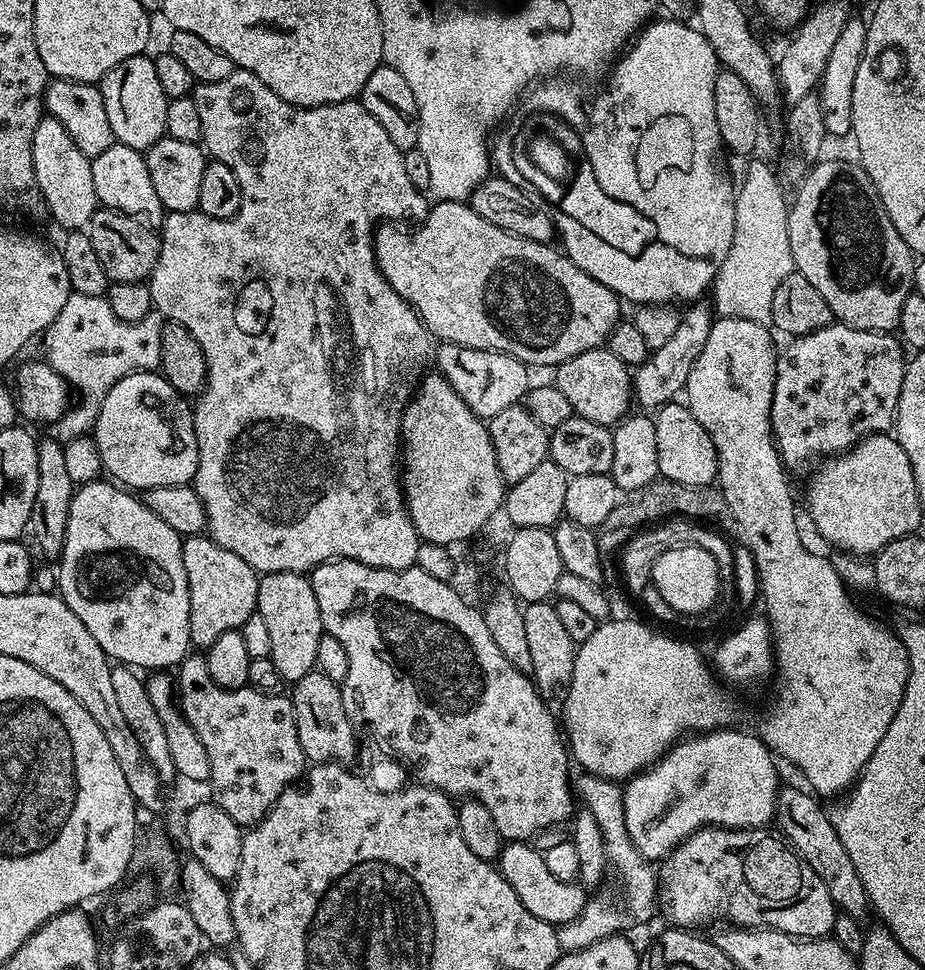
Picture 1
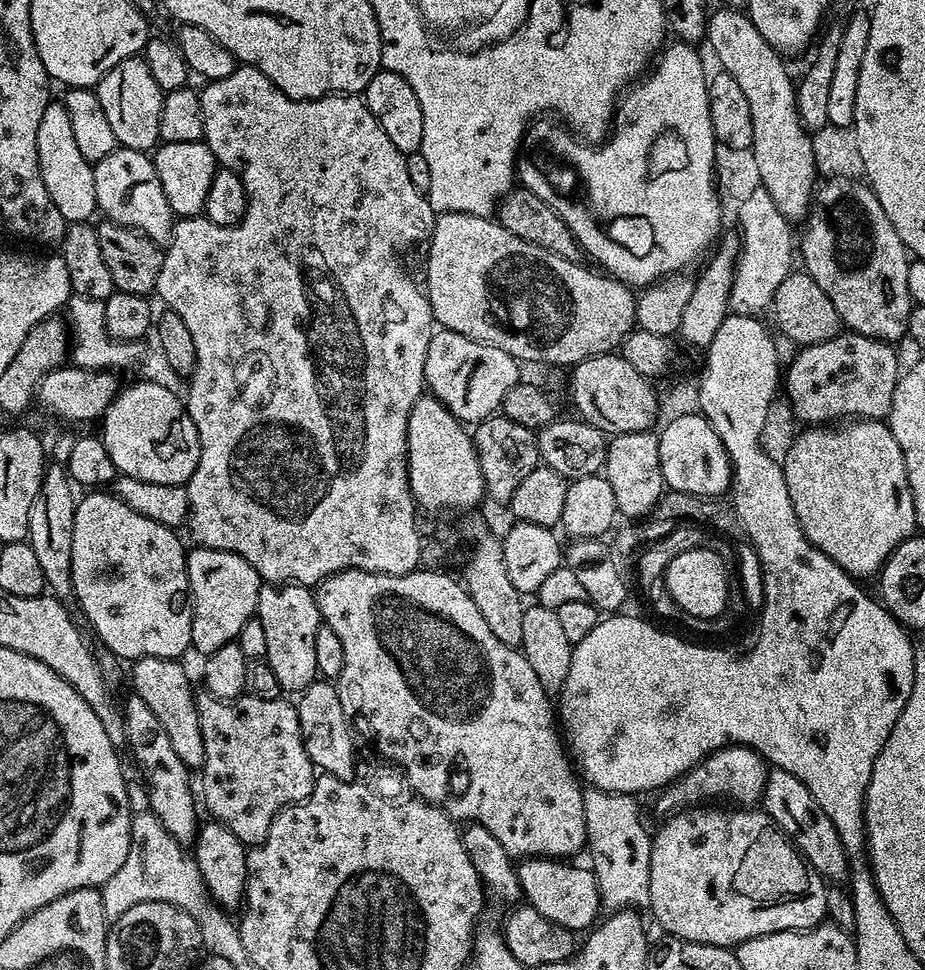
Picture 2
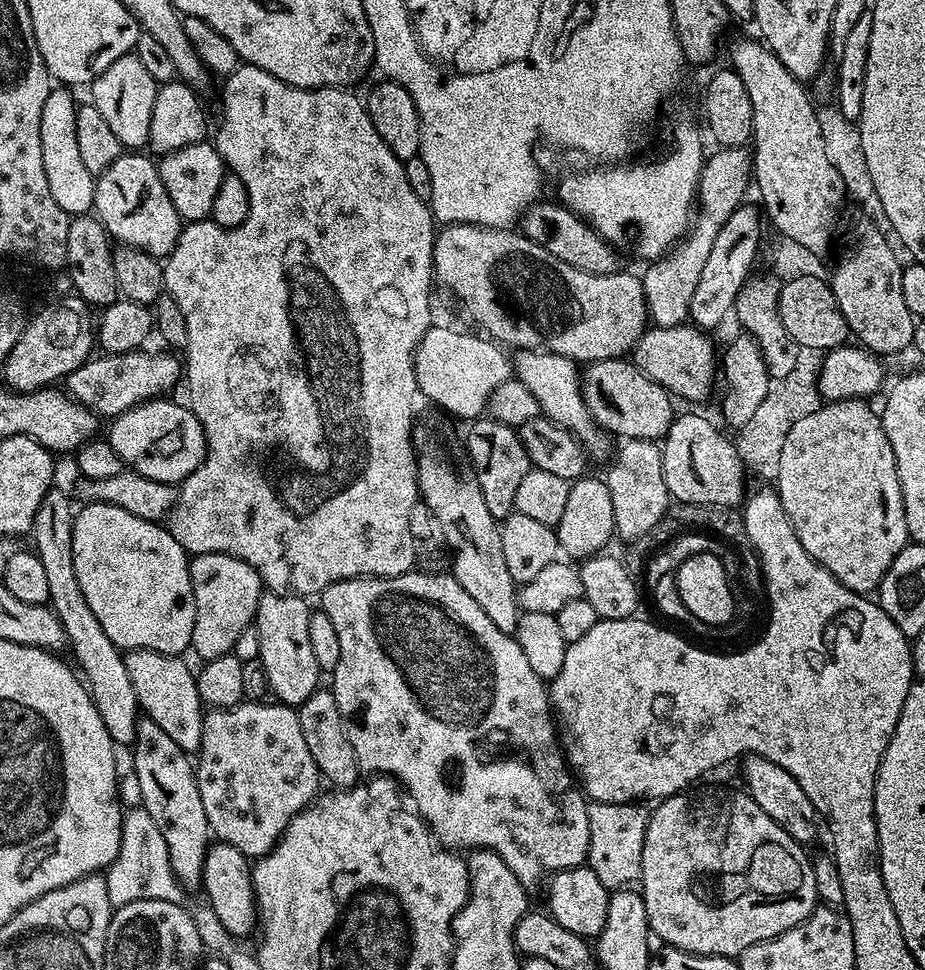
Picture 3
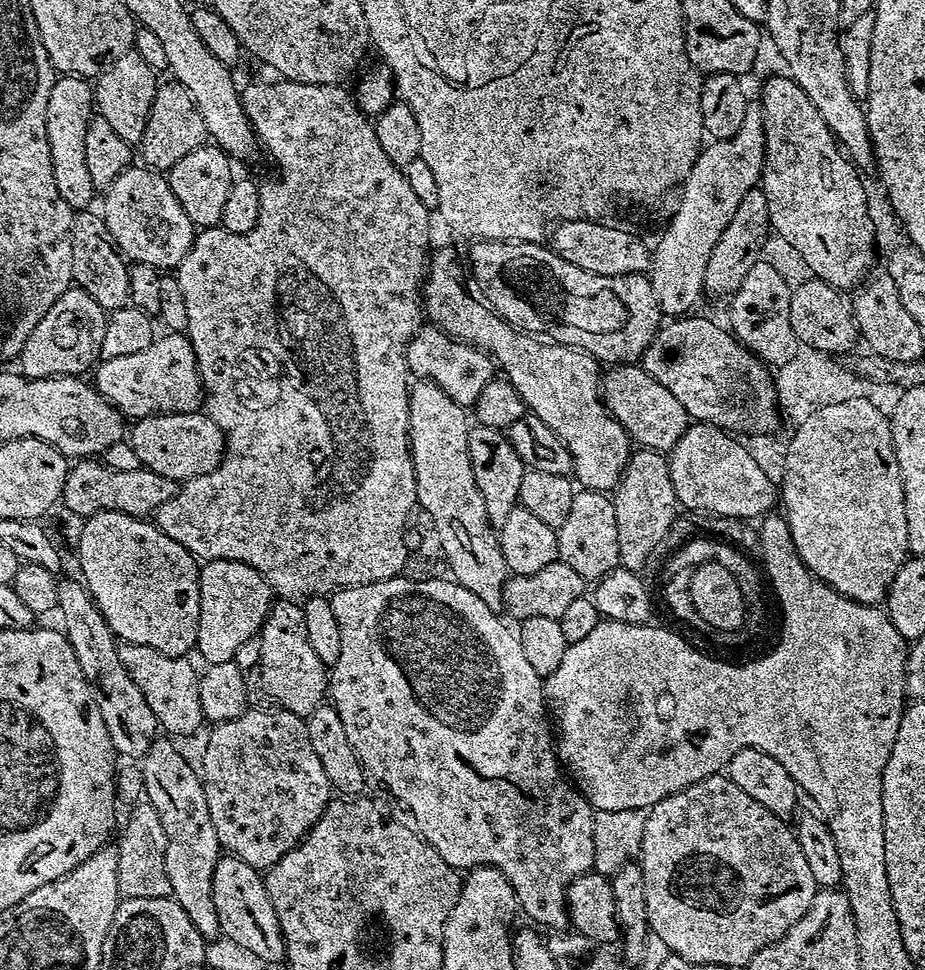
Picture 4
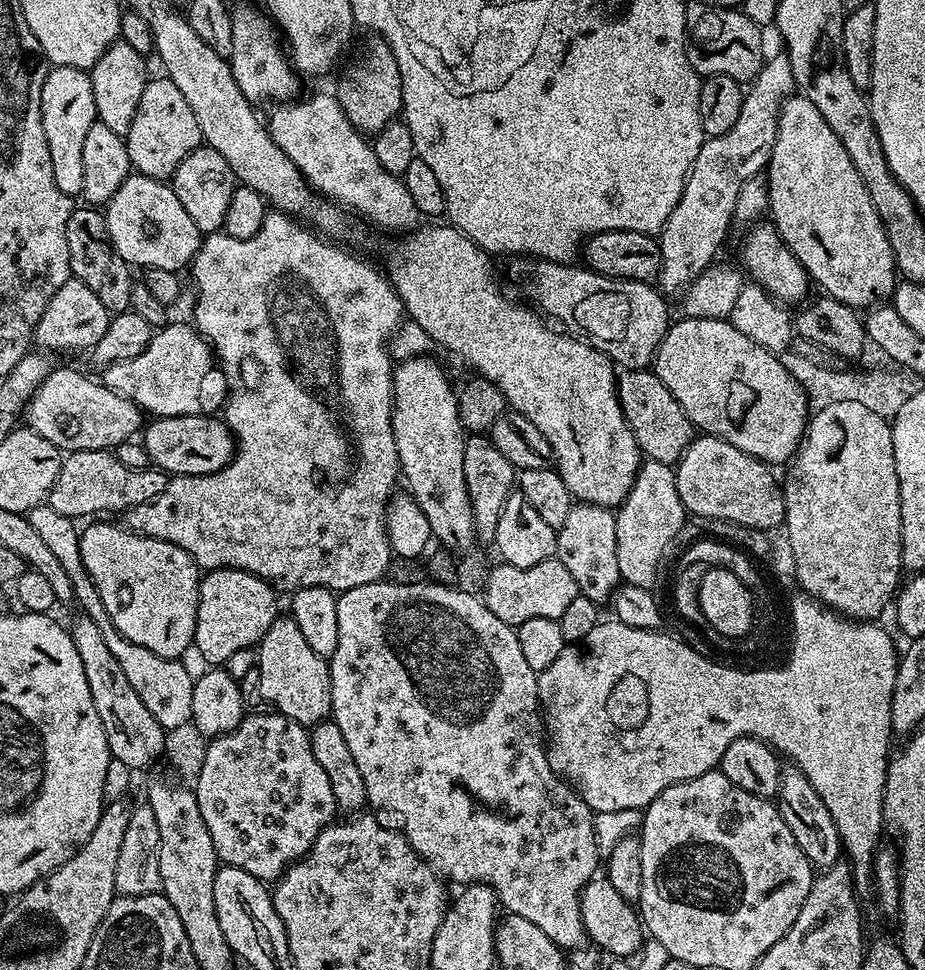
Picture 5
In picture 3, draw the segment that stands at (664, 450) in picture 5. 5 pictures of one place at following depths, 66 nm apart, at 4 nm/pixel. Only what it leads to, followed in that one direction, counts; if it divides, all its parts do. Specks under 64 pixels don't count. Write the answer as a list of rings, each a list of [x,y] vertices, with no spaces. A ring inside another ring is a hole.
[[[631,359],[589,363],[582,372],[582,391],[593,420],[613,437],[660,442],[670,430],[674,419],[673,397],[665,388],[658,386],[658,382],[646,378],[646,374],[642,374]]]

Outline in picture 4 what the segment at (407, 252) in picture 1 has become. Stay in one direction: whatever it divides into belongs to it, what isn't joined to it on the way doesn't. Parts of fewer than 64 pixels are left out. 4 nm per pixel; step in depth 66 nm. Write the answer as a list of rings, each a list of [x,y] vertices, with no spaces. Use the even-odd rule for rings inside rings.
[[[478,240],[471,247],[467,263],[470,276],[480,287],[479,295],[493,312],[521,332],[543,334],[549,341],[589,352],[601,365],[615,366],[643,361],[645,350],[662,327],[658,298],[654,298],[647,275],[590,274],[543,243]]]

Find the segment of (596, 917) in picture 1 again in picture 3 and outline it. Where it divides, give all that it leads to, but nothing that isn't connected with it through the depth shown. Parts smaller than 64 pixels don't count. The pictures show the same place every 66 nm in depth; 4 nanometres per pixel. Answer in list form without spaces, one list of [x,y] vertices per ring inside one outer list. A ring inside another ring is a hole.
[[[636,802],[589,803],[590,846],[586,864],[609,890],[627,887],[639,879],[649,815],[649,809]]]

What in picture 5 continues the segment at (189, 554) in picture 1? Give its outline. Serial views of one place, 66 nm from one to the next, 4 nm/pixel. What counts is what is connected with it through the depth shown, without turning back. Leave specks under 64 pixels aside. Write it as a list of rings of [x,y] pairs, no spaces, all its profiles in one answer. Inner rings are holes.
[[[214,568],[203,573],[200,581],[200,597],[198,598],[198,618],[196,619],[195,651],[200,651],[200,656],[208,666],[227,665],[230,654],[237,650],[256,648],[261,638],[270,630],[270,626],[276,621],[278,609],[276,609],[277,589],[273,588],[267,580],[258,578],[249,572],[243,572],[237,568]]]

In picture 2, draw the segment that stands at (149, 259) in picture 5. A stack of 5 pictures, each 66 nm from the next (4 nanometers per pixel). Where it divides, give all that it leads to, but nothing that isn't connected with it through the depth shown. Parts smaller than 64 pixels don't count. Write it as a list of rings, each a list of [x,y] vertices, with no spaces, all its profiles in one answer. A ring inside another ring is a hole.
[[[118,146],[106,154],[106,158],[95,161],[92,173],[97,209],[101,213],[104,211],[111,223],[141,232],[155,244],[163,245],[172,239],[174,214],[170,210],[170,202],[166,202],[162,182],[158,182],[158,170],[149,153]]]

